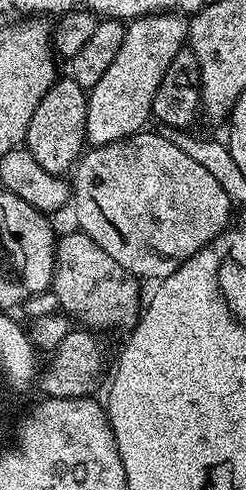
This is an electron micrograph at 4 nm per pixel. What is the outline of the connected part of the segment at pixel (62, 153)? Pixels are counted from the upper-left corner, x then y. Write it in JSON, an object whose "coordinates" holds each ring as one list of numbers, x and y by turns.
{"coordinates":[[69,76,59,77,44,92,44,100,36,104,36,112,32,112,32,120,28,120,28,132,24,148,36,159,36,164,44,168,44,172,69,175,78,165,79,158,87,149,86,141,86,99,87,91,76,84]]}

